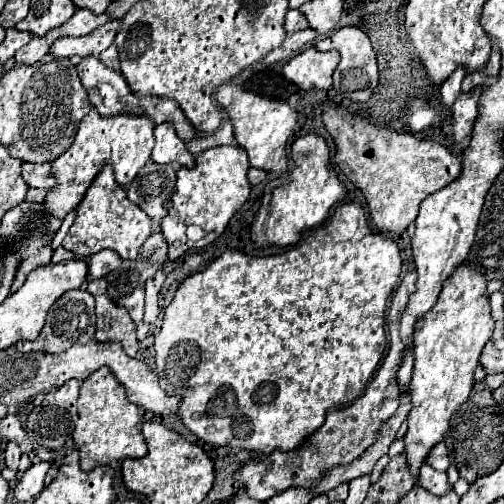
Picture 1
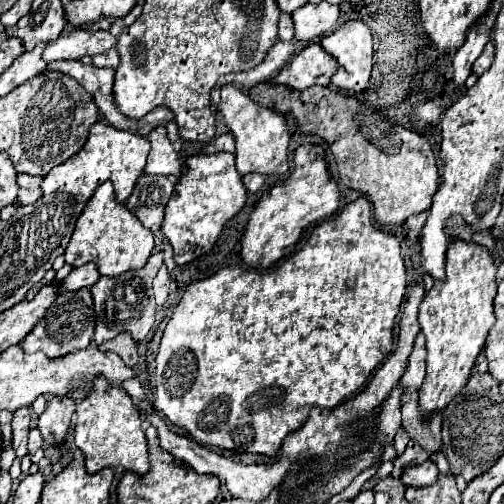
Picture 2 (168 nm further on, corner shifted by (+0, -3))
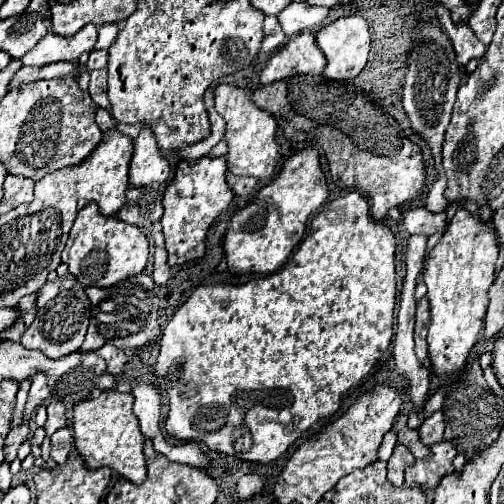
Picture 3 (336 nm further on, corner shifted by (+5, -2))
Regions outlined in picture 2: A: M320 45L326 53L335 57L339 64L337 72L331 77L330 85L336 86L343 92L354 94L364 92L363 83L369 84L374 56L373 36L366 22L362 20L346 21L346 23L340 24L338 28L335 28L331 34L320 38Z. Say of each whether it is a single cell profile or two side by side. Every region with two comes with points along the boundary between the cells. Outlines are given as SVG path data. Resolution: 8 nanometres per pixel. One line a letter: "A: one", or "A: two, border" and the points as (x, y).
A: one

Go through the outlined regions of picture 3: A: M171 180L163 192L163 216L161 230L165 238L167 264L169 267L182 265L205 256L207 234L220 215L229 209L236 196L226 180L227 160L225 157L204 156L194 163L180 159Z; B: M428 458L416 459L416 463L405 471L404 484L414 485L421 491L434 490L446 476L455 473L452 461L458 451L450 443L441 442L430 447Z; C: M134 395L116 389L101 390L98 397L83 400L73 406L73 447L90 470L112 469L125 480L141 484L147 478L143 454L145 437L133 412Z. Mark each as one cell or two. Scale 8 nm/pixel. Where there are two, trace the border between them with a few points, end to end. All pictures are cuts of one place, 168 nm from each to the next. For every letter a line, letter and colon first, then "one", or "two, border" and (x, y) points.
A: one
B: one
C: one

